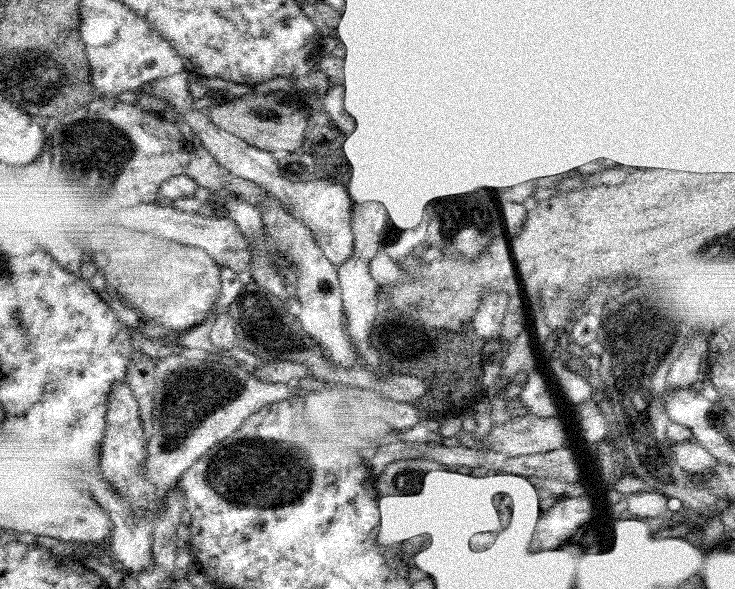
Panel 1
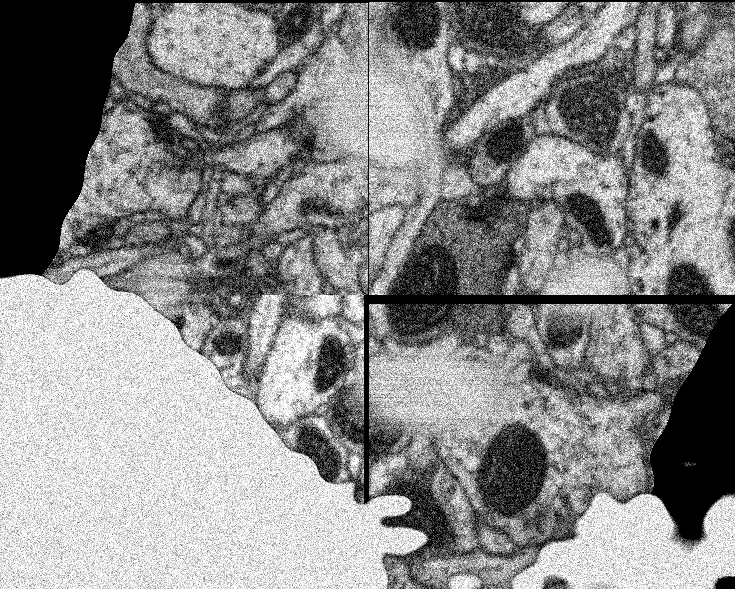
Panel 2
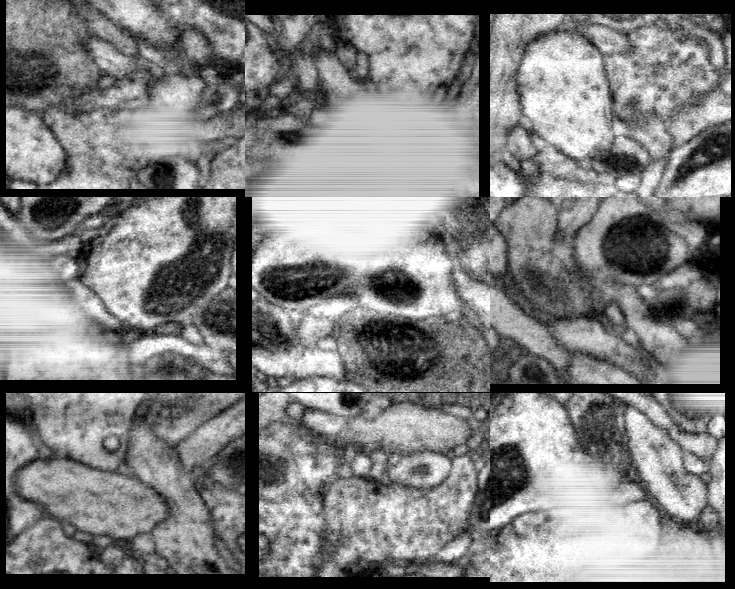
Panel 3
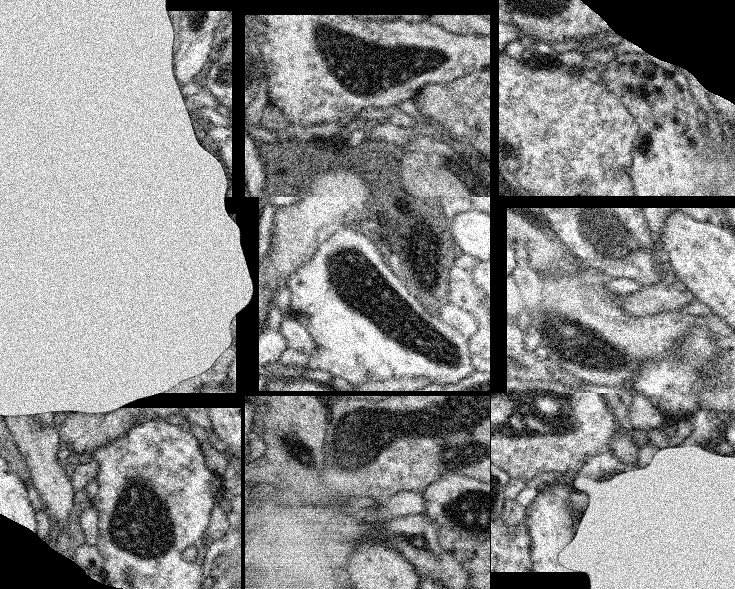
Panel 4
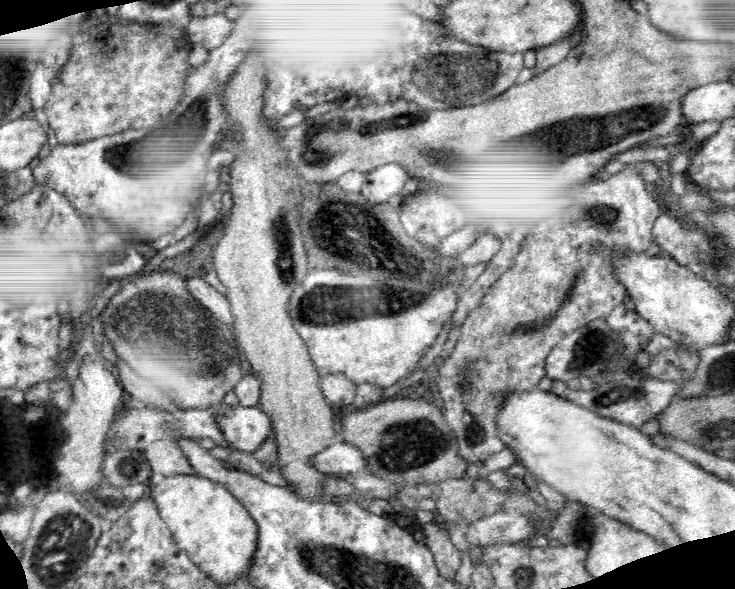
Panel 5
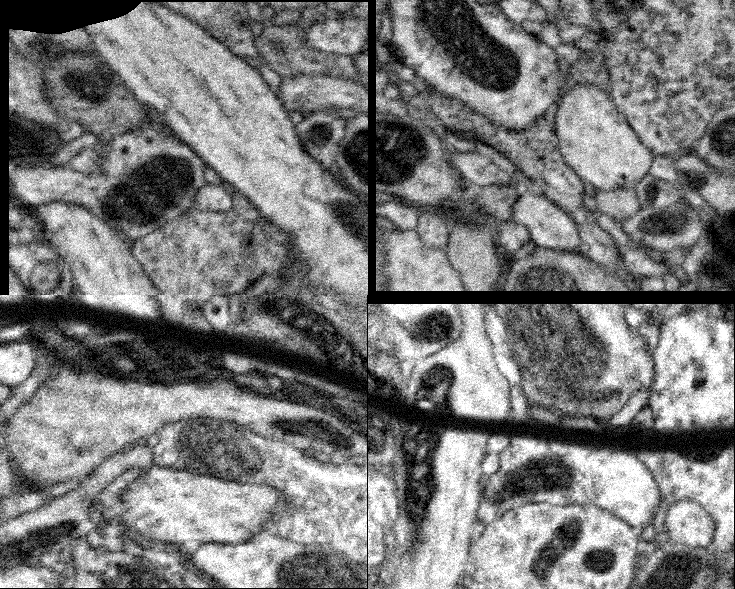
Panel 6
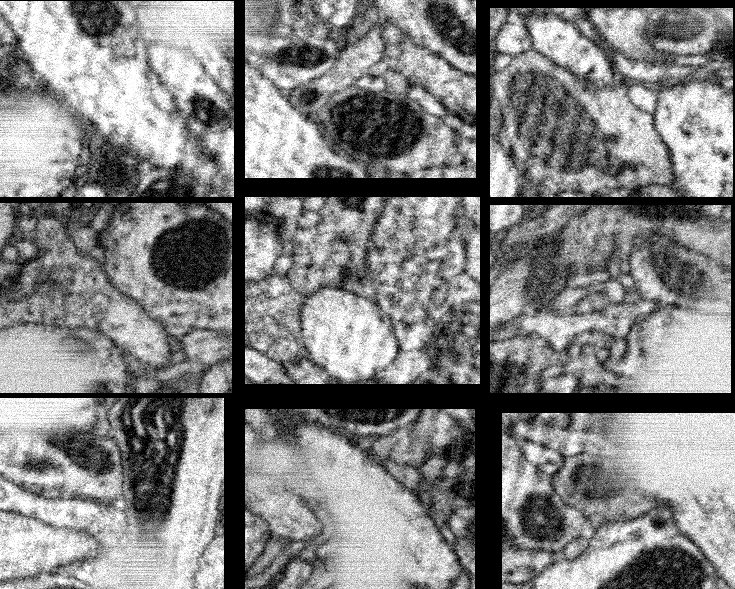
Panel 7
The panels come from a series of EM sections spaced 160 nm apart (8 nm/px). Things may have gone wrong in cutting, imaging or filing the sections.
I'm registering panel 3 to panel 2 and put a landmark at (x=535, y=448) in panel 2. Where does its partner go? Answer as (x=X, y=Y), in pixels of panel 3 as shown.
(x=290, y=482)

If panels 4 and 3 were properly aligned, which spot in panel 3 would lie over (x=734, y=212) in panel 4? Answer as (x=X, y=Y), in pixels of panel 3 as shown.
(x=144, y=561)

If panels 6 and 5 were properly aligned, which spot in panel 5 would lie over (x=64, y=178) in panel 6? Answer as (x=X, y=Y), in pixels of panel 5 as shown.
(x=702, y=341)

